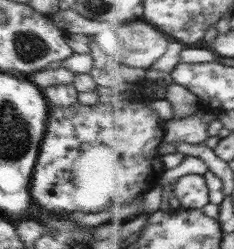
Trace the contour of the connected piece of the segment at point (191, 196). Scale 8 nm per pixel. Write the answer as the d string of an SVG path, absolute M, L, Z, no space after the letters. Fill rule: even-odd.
M193 173L181 177L175 184L174 193L181 202L181 207L203 209L211 202L211 188L207 176Z

